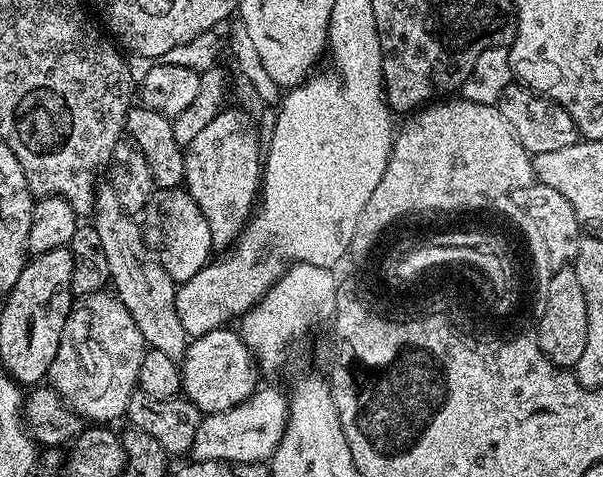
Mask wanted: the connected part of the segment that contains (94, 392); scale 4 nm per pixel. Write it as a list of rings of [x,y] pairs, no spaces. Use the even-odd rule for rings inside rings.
[[[103,290],[83,296],[71,307],[64,322],[64,330],[60,334],[60,346],[50,367],[49,387],[54,388],[62,401],[77,416],[82,417],[83,421],[93,422],[98,426],[109,425],[111,423],[109,420],[121,421],[126,414],[128,398],[132,398],[137,389],[140,362],[144,362],[147,347],[144,334],[140,334],[132,314],[128,314],[124,302],[113,291]]]

